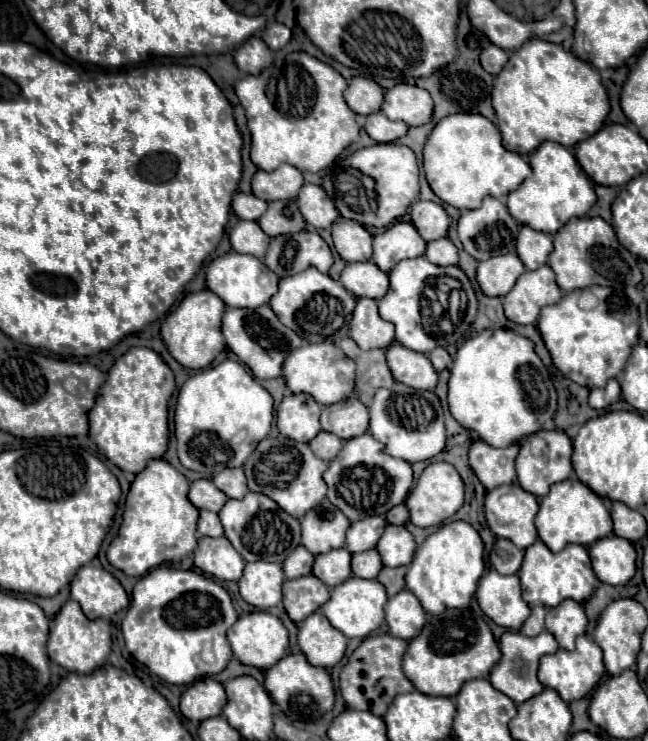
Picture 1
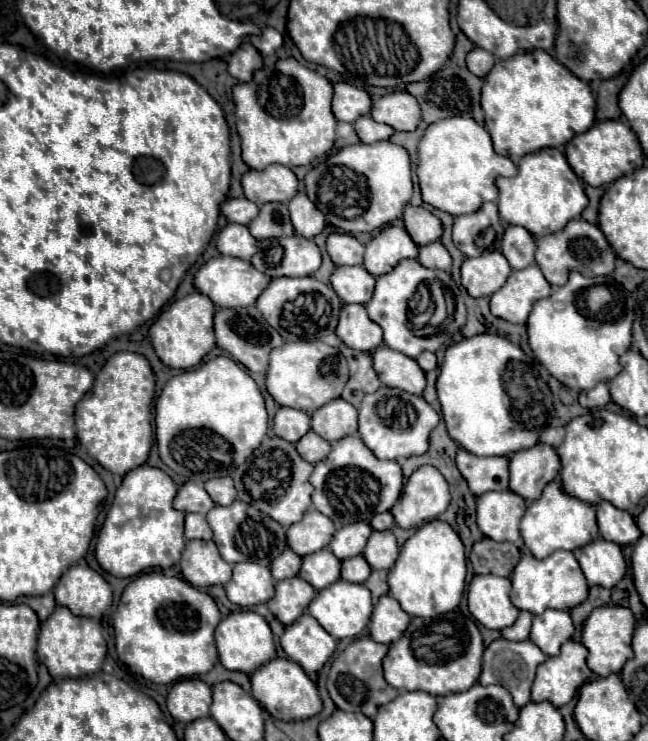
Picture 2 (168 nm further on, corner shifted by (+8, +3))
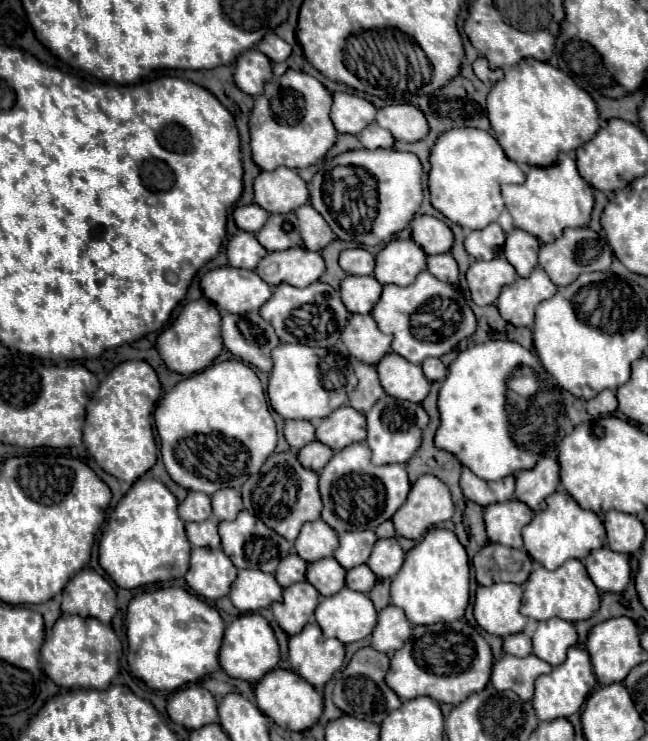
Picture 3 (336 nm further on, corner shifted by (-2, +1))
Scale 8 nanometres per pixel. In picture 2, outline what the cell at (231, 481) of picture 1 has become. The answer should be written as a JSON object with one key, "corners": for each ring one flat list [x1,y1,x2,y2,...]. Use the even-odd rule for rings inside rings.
{"corners":[[216,477,216,479,210,479,206,481,206,491,208,495,214,499,216,505,230,505,234,499,236,499,236,487,234,487,234,481,232,477]]}

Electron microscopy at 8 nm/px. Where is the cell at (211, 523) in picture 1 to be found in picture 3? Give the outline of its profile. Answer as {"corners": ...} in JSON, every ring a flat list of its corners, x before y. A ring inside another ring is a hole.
{"corners":[[208,519,202,523,186,523,186,535,188,535,188,541,192,547,208,547,208,549,220,547,216,519]]}

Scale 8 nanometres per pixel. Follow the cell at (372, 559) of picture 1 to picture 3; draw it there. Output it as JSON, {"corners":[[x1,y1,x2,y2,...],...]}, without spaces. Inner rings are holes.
{"corners":[[358,565,356,569,346,571,346,587,360,593,370,593,376,583,376,575,368,569,368,565]]}

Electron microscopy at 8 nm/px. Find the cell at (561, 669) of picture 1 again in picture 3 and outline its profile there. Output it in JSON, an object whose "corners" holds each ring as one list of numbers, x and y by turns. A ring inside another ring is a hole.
{"corners":[[580,647,568,649,566,661,554,667,548,675,538,677,534,683,534,711,538,721,554,721,558,717,570,717,580,711,582,703,588,699,588,695,598,687,596,677,592,677,592,665,588,661,588,653]]}

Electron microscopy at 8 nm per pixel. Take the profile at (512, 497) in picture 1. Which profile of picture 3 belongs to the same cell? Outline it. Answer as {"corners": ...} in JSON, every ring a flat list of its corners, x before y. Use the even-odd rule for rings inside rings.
{"corners":[[512,499,508,503,492,503,484,507,486,533,492,543,522,549,522,527,530,523,532,509]]}

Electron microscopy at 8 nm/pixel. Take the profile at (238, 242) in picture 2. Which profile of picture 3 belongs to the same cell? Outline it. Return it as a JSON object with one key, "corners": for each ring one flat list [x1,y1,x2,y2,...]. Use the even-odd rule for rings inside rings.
{"corners":[[238,231,226,247,226,255,232,267,238,269,256,269,258,261,266,255,266,249,256,241,254,233]]}

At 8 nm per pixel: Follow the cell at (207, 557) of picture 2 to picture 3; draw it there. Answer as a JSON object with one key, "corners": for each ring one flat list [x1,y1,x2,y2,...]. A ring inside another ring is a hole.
{"corners":[[192,549,186,583,198,597,216,601,228,595,236,575,236,567,222,549]]}

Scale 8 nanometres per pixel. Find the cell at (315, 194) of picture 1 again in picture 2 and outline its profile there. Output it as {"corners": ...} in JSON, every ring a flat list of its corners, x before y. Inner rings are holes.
{"corners":[[296,193,294,199,288,203,288,209,290,209,290,217,296,229,296,235,314,237,326,225,322,211,308,199,306,193]]}

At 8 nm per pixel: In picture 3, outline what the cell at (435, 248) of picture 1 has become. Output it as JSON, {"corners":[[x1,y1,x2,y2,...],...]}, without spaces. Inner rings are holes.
{"corners":[[450,253,428,257,428,271,444,283,450,283,450,285,458,283,458,265]]}

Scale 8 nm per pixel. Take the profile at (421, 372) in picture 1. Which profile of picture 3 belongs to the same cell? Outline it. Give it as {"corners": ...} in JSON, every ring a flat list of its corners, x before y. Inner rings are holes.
{"corners":[[388,353,376,365,376,371,384,391,396,399,422,403,430,391,430,381,424,377,420,365,412,365,396,353]]}

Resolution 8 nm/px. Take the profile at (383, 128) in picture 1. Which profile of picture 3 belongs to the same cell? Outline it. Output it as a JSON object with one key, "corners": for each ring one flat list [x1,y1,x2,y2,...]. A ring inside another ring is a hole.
{"corners":[[372,123,368,125,360,135,358,135,360,143,366,147,366,149,386,149,386,147,392,147,394,143,394,137,392,133,388,133,386,129,382,129,380,125]]}

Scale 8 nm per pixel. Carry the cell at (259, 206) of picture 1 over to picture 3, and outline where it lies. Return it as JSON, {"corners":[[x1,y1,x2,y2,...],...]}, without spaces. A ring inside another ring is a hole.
{"corners":[[244,205,244,207,236,207,234,209,234,221,236,221,236,227,242,229,242,231,248,231,248,233,256,233,264,227,268,219,268,211,260,209,258,205]]}

